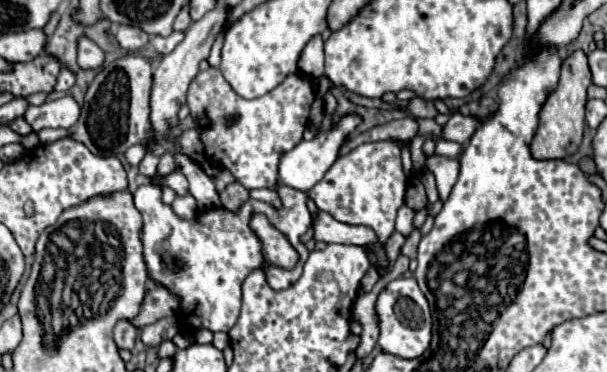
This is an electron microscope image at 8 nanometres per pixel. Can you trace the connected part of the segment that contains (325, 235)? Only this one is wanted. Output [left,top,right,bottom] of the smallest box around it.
[312,210,386,266]

